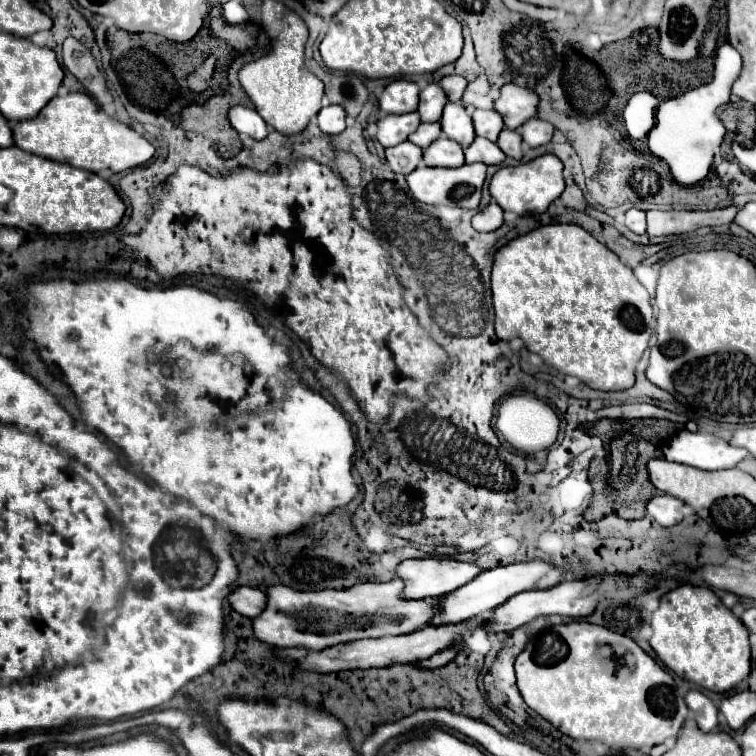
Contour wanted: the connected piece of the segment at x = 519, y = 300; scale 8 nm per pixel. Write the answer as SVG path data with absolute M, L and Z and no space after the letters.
M575 224L539 226L501 248L491 272L495 334L501 340L521 338L529 352L543 358L561 374L579 378L593 390L631 388L635 366L653 334L653 308L647 288L609 248Z

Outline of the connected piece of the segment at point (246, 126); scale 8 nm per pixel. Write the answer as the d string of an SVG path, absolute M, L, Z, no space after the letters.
M247 106L231 108L229 122L237 132L243 132L255 140L263 140L269 134L265 120L253 108L247 108Z

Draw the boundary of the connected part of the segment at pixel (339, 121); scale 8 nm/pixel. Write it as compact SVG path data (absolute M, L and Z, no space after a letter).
M325 106L317 114L317 122L325 134L339 134L345 130L345 110L341 106Z

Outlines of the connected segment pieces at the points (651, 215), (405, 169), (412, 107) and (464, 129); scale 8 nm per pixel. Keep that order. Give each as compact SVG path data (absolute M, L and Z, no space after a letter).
M723 208L711 212L663 212L649 210L647 212L647 234L651 236L667 236L667 234L685 234L703 226L721 226L733 222L737 208Z
M401 142L397 146L391 146L385 150L385 158L387 162L391 164L393 172L399 172L399 174L409 174L413 172L419 164L421 164L421 158L423 158L423 150L419 146L415 146L413 142Z
M393 80L379 96L379 108L387 114L415 112L419 104L419 86L409 80Z
M447 102L445 110L443 110L441 128L447 134L447 138L459 142L463 148L469 146L471 140L475 138L475 130L473 130L471 116L465 112L463 106L453 104L453 102Z

